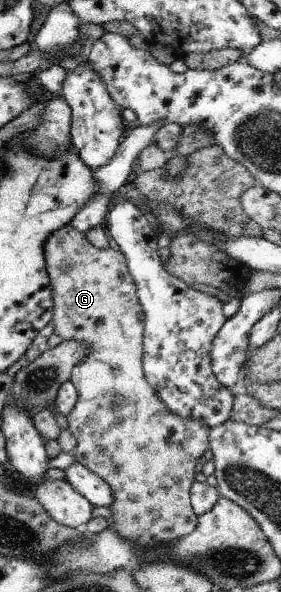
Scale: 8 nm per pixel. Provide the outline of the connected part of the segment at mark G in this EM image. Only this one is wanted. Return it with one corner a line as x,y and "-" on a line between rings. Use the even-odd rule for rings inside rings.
70,224
64,225
61,229
57,229
57,231
53,231
53,233
45,239
42,249
45,259
45,269
51,288
53,304
51,325
53,325
53,333
59,335
63,340
73,339
73,341
85,343
87,351
89,351
89,353
73,367
70,378
68,379
75,388
76,402
74,403
73,409
66,415
67,425
65,428
68,429
69,433
76,439
76,445
71,451
75,462
83,465
83,467
87,468
91,473
98,475
99,479
103,479
103,481
109,485
109,489
113,491
113,503
109,505
111,515
106,519
107,529
117,531
121,537
125,537
127,541
131,541
131,543
135,543
137,547
143,547
143,549
151,549
151,547
155,547
155,545
167,545
169,541
175,541
175,539
179,539
179,537
183,537
183,535
189,535
191,530
197,527
197,516
193,513
189,501
189,489
194,482
193,477
195,477
200,467
197,463
197,459
199,459
209,447
209,428
205,427
201,421
195,421
195,419
181,419
181,417
169,413
167,407
161,403
161,399
155,395
155,391
151,389
151,385
147,383
143,375
141,365
141,353
143,353
143,351
141,351
143,322
137,319
140,305
137,301
135,284
126,271
126,263
123,254
109,247
106,249
93,247
87,241
85,235
79,233
79,231
75,231

